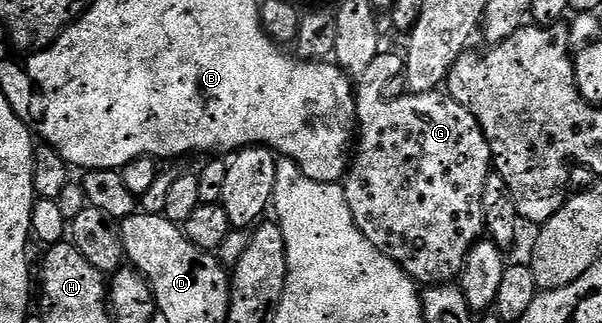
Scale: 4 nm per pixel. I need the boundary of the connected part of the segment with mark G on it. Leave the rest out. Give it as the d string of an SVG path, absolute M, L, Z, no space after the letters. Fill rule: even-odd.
M382 50L375 56L374 61L372 61L365 74L358 78L354 91L356 93L355 123L358 125L358 140L360 136L360 145L357 148L355 145L354 155L351 157L350 167L346 173L346 179L342 184L344 197L350 206L350 214L358 226L358 230L362 230L364 237L376 249L384 253L385 256L389 256L391 260L395 260L398 267L411 280L416 281L417 285L420 286L447 285L459 277L460 271L464 269L464 263L470 254L470 250L485 235L482 194L486 190L486 178L494 168L492 151L482 134L482 126L478 126L474 114L470 114L470 110L466 110L466 106L462 106L454 97L445 94L443 91L413 92L402 98L387 99L384 95L384 87L389 84L391 79L403 75L403 71L404 56L401 53L394 54L388 52L388 50Z

